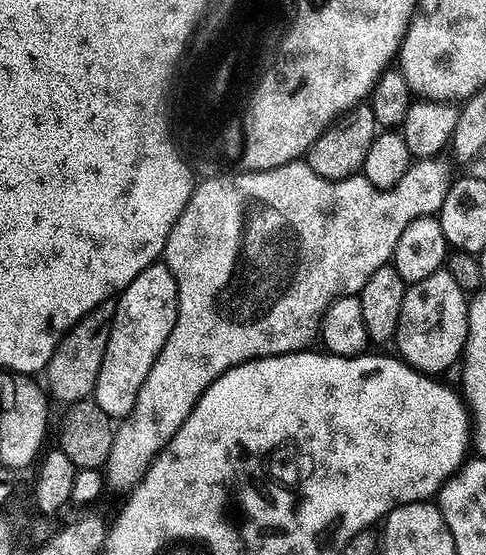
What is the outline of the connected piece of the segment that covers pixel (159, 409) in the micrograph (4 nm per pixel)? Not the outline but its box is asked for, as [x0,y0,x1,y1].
[102,157,450,491]

